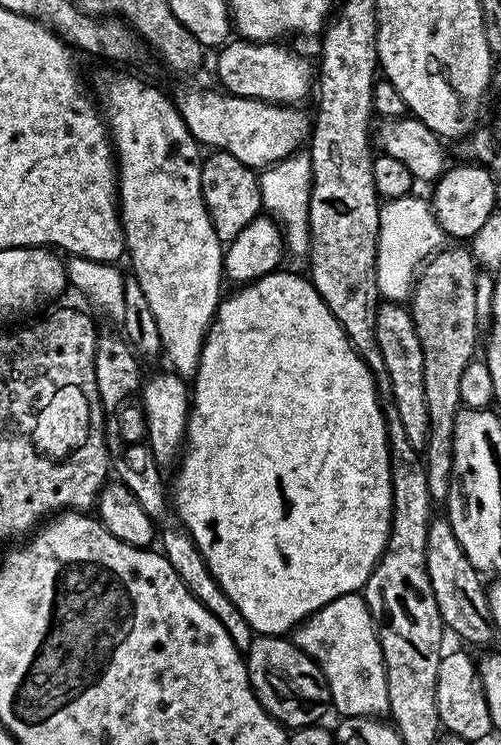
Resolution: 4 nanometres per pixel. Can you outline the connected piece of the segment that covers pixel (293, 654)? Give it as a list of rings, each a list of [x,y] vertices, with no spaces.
[[[253,635],[246,653],[248,680],[258,702],[285,729],[311,728],[319,725],[324,707],[329,707],[328,687],[322,670],[297,644],[284,636]]]

